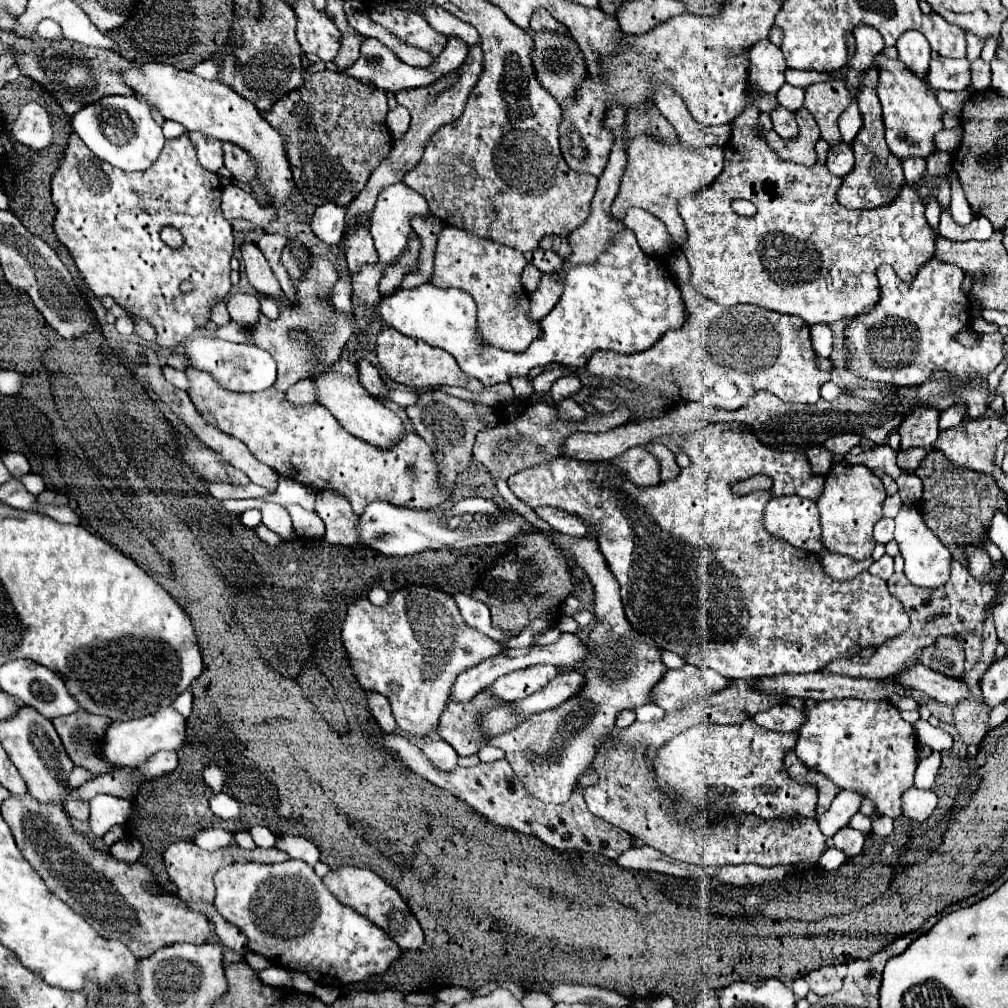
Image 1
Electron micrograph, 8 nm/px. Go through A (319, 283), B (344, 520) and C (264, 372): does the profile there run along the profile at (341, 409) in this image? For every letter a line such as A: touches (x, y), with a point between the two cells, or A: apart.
A: touches (330, 367)
B: apart
C: apart

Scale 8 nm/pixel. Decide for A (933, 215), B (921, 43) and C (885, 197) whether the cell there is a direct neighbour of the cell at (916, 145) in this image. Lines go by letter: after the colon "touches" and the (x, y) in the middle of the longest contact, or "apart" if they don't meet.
A: apart
B: touches (910, 70)
C: touches (882, 114)

